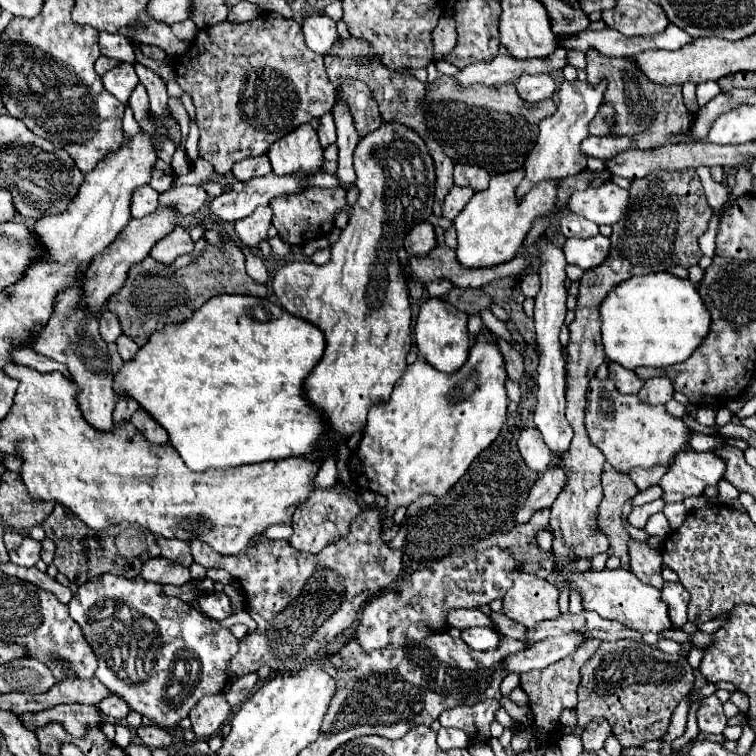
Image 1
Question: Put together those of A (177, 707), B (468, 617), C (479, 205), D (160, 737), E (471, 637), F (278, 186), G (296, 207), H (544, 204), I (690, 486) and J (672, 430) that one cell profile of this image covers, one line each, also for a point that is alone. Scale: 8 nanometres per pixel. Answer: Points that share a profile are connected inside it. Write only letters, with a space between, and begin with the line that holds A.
A
B
C H
D
E
F
G
I
J

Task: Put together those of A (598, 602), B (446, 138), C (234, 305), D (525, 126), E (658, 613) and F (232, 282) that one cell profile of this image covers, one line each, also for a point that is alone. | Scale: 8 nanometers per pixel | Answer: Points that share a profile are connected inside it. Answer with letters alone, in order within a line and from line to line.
A E
B D
C
F

